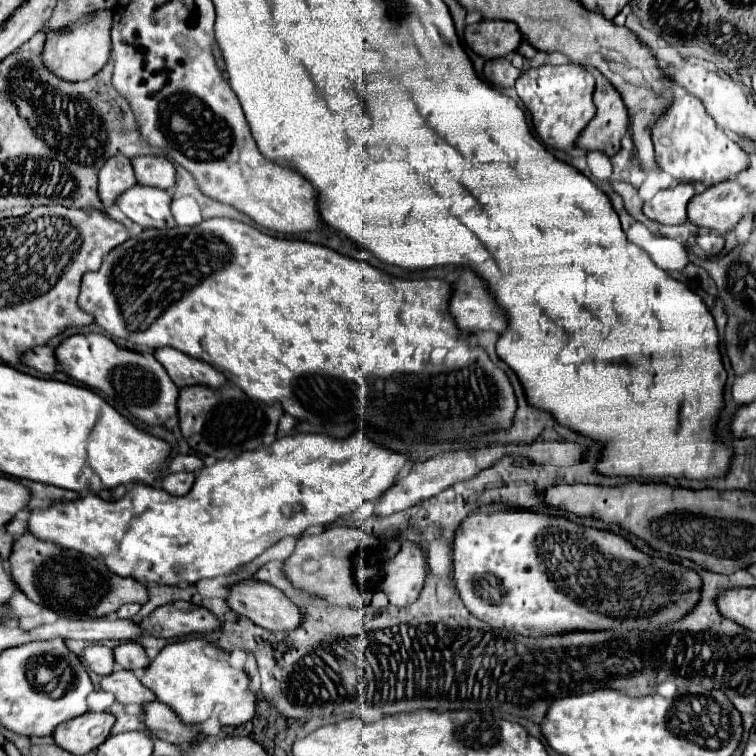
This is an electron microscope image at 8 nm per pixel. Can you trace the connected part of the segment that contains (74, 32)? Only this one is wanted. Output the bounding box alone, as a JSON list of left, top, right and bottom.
[42,10,112,80]

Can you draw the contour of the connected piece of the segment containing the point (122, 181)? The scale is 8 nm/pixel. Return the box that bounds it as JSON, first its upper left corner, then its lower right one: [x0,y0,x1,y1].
[98,156,136,206]

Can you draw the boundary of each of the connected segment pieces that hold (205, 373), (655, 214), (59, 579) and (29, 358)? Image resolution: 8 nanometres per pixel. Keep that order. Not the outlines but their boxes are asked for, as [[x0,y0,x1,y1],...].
[[154,348,226,388],[644,184,694,224],[12,532,148,618],[22,346,56,374]]

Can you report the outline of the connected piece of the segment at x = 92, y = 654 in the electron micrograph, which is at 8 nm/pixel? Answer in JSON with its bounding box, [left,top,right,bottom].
[82,644,114,676]

